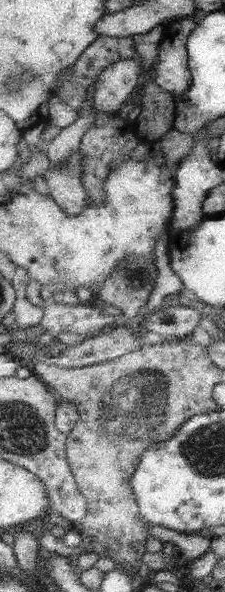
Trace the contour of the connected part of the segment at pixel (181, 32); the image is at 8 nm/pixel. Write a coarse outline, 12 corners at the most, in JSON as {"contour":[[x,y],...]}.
{"contour":[[199,22],[165,26],[154,81],[174,96],[193,85],[187,44]]}

